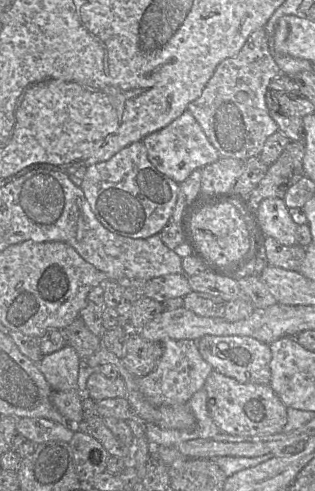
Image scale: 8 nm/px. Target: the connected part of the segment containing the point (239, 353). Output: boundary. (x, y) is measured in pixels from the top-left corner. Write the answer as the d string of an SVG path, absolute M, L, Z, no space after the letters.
M206 335L197 341L197 345L200 355L214 371L231 377L242 384L269 385L272 358L269 345L248 336L238 335Z

